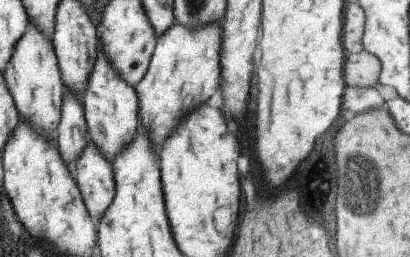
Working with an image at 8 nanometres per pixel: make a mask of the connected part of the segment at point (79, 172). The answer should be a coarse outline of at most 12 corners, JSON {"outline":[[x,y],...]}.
{"outline":[[88,138],[73,164],[97,223],[114,200],[113,165]]}

